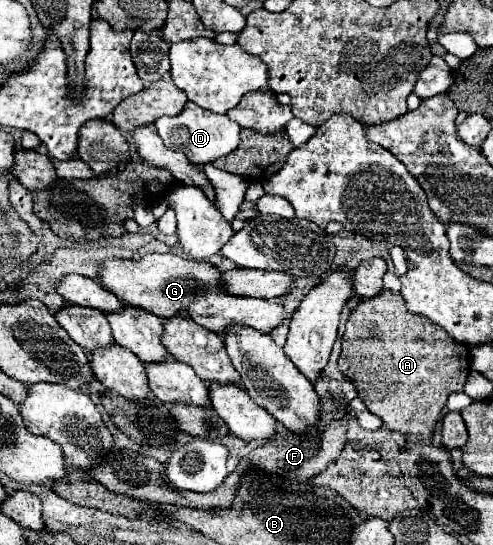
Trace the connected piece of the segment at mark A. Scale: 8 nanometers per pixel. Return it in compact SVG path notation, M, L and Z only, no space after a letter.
M383 290L373 298L361 300L351 310L341 342L343 346L339 356L339 370L353 382L365 406L373 414L377 414L389 430L397 430L403 436L433 434L437 418L441 416L441 410L447 404L447 396L453 394L455 390L463 390L465 378L471 372L469 348L457 344L457 340L453 340L441 326L433 324L425 316L411 314L405 306L403 296L393 294L389 290Z

